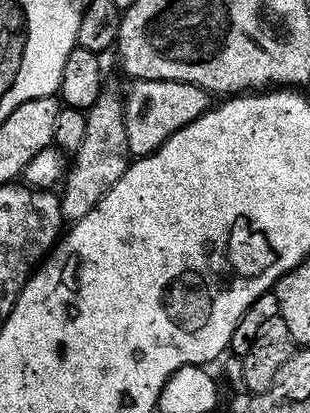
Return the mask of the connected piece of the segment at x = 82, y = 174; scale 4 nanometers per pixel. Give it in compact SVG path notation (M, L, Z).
M104 90L93 106L85 109L84 142L80 142L77 151L72 154L74 165L71 168L69 165L60 188L63 221L73 222L84 218L84 214L95 208L100 198L104 198L104 194L108 194L108 190L120 182L124 170L128 170L132 157L124 126L123 103L123 97L119 93L117 96L110 90Z

